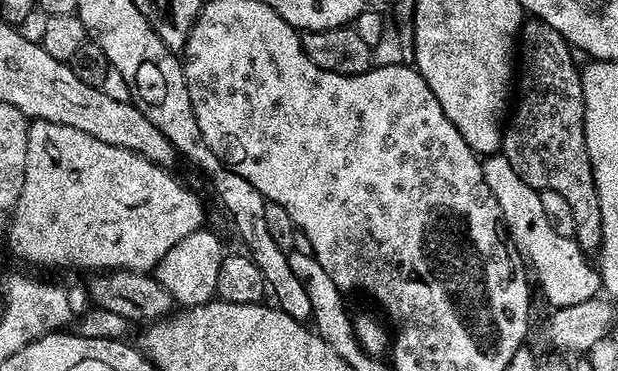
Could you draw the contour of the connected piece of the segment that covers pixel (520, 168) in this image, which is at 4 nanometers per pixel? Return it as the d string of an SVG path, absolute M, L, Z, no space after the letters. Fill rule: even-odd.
M530 21L523 26L520 36L520 83L522 79L522 100L518 103L518 108L514 111L514 120L509 120L508 126L505 128L502 137L502 151L508 157L508 161L512 161L512 169L516 169L520 173L520 177L528 186L541 189L542 191L551 191L552 193L560 193L560 197L564 197L564 201L568 201L568 205L572 205L572 213L576 216L576 233L574 238L578 240L578 244L582 246L583 251L587 253L598 253L602 250L602 214L600 213L600 197L596 189L596 181L594 180L594 170L592 169L592 161L588 157L588 145L586 144L586 102L584 101L584 89L582 88L582 71L580 67L574 64L575 52L572 50L566 38L560 33L556 33L556 29L552 29L546 23Z

